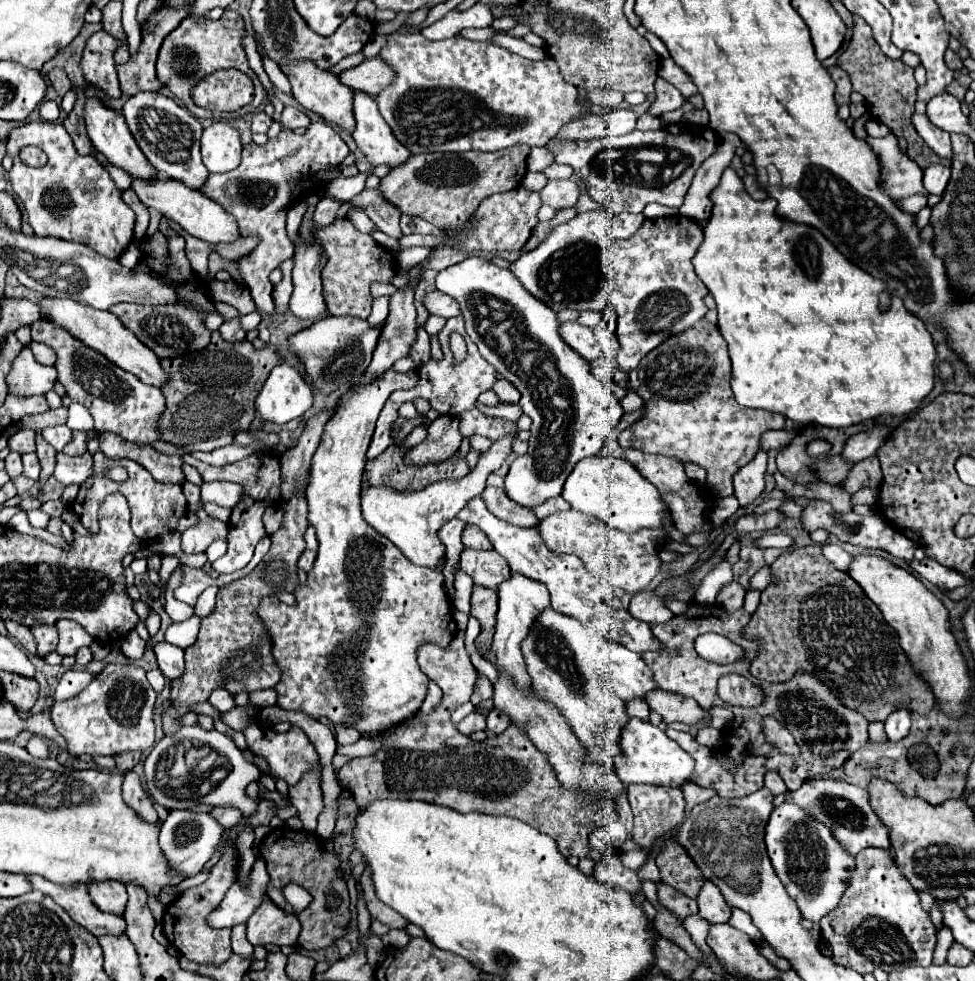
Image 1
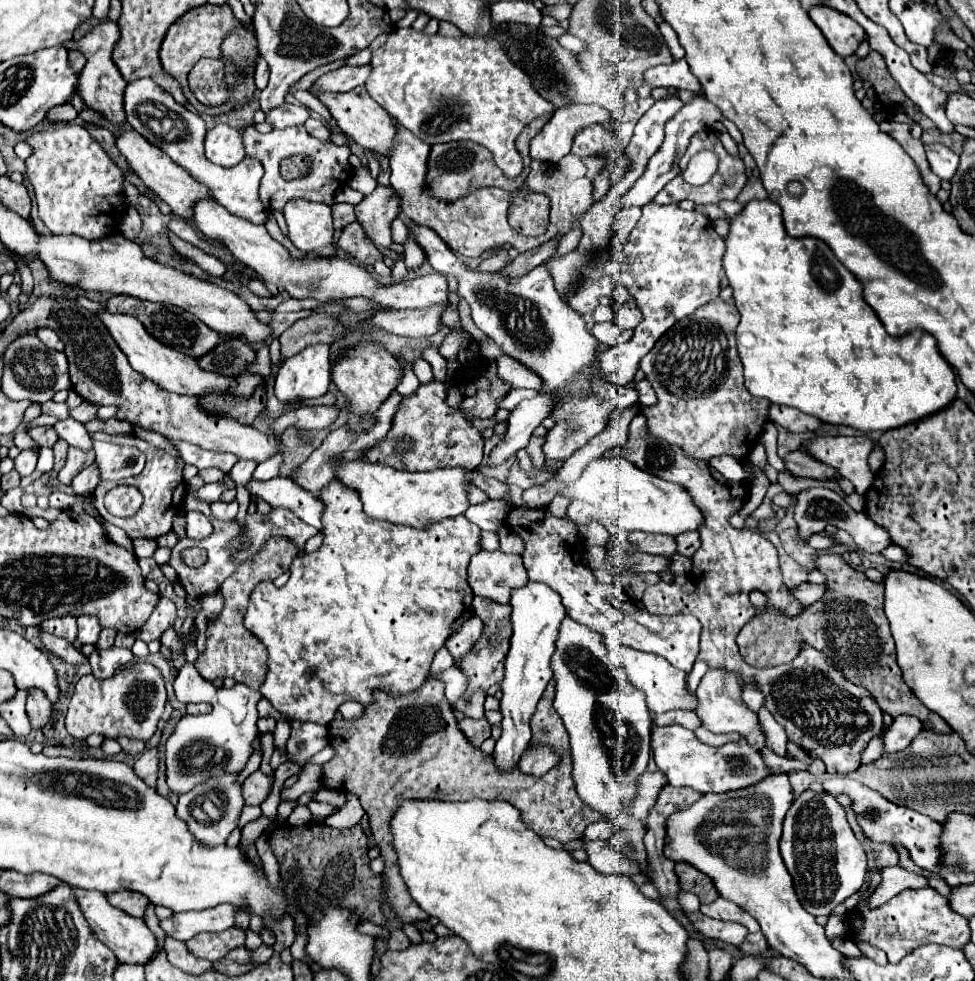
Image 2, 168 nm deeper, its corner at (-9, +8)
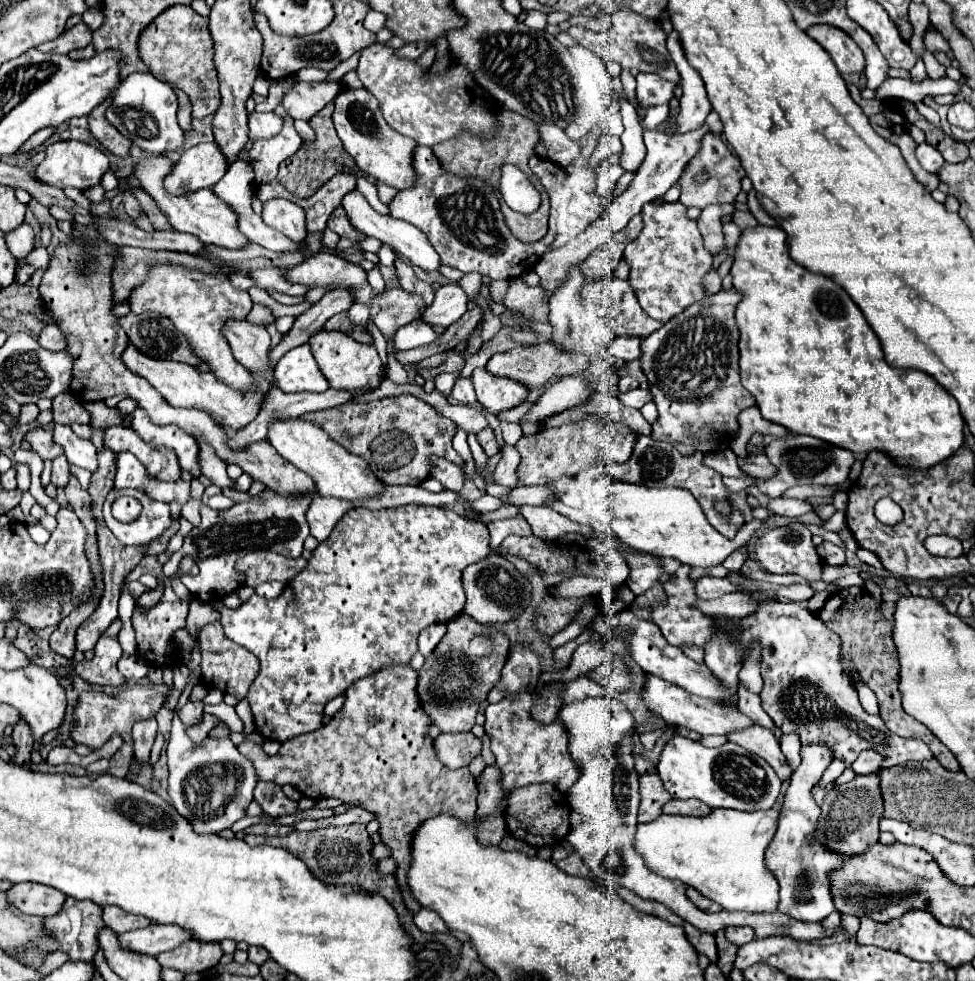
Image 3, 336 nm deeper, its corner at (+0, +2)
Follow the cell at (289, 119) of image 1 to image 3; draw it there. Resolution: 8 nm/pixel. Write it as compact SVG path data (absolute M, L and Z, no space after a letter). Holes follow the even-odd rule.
M252 113L248 119L250 127L250 139L270 139L280 133L282 129L282 117L272 113Z

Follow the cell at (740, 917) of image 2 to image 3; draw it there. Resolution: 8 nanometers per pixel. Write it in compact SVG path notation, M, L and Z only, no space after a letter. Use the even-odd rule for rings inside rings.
M726 927L726 939L734 945L746 945L754 939L754 931L750 927Z

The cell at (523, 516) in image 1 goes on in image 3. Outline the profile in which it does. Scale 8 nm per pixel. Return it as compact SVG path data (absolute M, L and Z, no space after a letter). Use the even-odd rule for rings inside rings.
M432 459L434 463L434 471L432 471L432 477L436 477L440 483L444 483L446 489L450 491L460 491L464 487L464 471L446 461L446 459Z

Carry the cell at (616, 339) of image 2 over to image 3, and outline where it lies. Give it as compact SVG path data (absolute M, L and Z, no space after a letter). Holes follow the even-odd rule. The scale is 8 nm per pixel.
M614 337L608 351L614 353L614 357L624 359L624 361L638 359L640 357L640 339L638 337Z

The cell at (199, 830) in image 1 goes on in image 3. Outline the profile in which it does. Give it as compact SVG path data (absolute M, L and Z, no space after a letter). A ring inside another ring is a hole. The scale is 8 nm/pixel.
M174 715L170 741L168 741L168 795L174 809L184 815L194 831L200 835L220 833L232 827L238 819L246 815L246 807L252 801L252 791L258 783L252 763L242 757L230 739L206 739L206 743L196 745L184 731L182 721Z

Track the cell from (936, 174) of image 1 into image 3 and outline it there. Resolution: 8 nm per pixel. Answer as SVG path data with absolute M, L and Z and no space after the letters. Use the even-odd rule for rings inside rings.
M920 143L916 147L916 159L920 161L920 165L930 171L930 173L938 173L938 169L944 165L944 159L942 155L928 143Z

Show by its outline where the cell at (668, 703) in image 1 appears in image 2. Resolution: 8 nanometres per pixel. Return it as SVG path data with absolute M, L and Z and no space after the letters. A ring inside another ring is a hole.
M709 669L703 677L703 683L699 683L697 697L699 697L699 713L697 715L701 717L705 729L709 729L713 733L739 733L755 749L765 747L765 731L761 729L757 713L747 709L747 705L741 699L741 677L737 671Z

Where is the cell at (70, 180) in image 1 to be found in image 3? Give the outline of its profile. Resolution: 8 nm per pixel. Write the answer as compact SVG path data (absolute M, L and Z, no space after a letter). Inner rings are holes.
M72 139L56 141L56 143L50 143L48 147L44 147L44 153L46 153L46 157L36 167L34 175L36 175L36 179L40 183L54 185L58 189L74 187L74 189L82 189L84 191L84 189L96 187L96 185L102 183L104 173L110 169L108 157L100 149L96 149L96 147L88 145L88 143L82 143L82 141L72 141Z

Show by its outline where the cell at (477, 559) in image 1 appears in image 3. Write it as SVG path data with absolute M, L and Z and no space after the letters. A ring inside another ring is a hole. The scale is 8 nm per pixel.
M490 553L486 559L468 565L462 571L462 585L466 591L466 607L464 613L472 619L478 619L480 623L504 623L514 617L520 617L520 613L530 603L532 587L528 583L526 575L520 575L514 565L500 557Z

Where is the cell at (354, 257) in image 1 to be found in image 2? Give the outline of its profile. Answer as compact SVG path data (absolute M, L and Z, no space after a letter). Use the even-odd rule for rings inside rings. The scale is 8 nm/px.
M351 223L341 231L339 237L339 247L353 255L359 263L371 267L375 261L383 261L383 255L375 249L375 245L365 237L363 229L359 223Z

